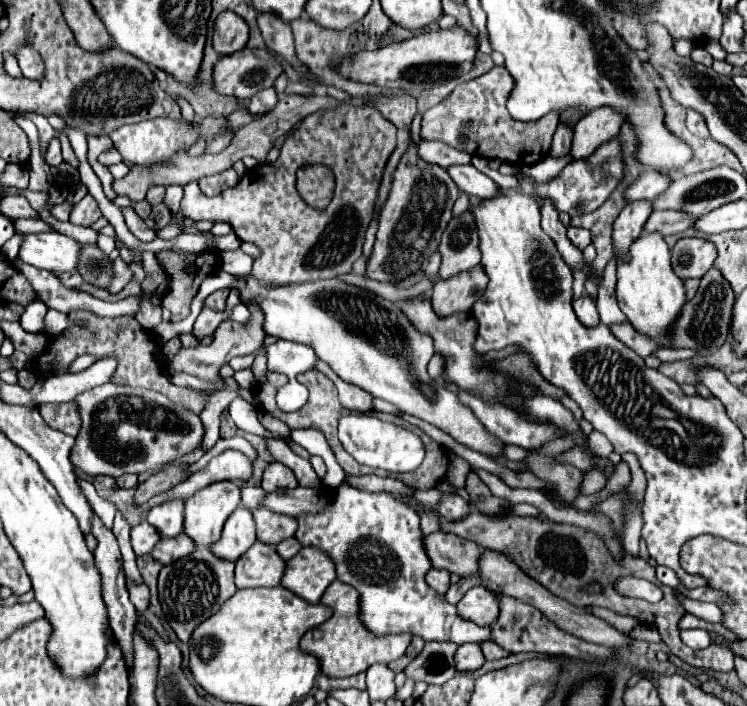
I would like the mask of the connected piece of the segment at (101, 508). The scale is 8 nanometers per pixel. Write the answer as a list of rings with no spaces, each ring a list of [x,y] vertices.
[[[79,480],[79,486],[83,488],[83,492],[85,492],[87,500],[91,500],[91,506],[93,506],[93,508],[95,508],[95,512],[99,514],[99,520],[103,522],[103,526],[111,528],[111,526],[113,526],[115,512],[117,512],[117,508],[113,506],[113,502],[99,498],[99,494],[97,494],[97,492],[95,492],[95,488],[93,488],[93,484],[91,484],[91,482],[87,482],[87,480]]]

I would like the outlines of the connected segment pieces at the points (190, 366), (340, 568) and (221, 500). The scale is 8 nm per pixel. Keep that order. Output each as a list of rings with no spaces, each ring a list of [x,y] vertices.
[[[255,308],[251,310],[251,322],[249,324],[239,324],[233,322],[231,326],[227,326],[227,322],[223,322],[217,330],[215,330],[215,340],[209,346],[195,346],[195,348],[181,348],[173,358],[171,358],[171,368],[177,372],[187,372],[193,376],[199,376],[203,380],[217,380],[219,378],[219,368],[223,364],[227,364],[233,356],[245,356],[245,354],[253,354],[261,348],[263,344],[263,328],[261,328],[261,320],[259,320],[259,312],[255,312]]]
[[[341,484],[337,490],[329,492],[329,500],[331,500],[331,504],[323,512],[321,518],[315,514],[309,514],[311,518],[309,516],[299,518],[301,526],[295,536],[299,538],[299,542],[303,546],[323,548],[333,558],[339,580],[355,586],[361,592],[361,620],[363,620],[363,624],[367,624],[367,628],[371,632],[375,632],[377,636],[409,632],[409,634],[421,636],[425,642],[449,640],[455,644],[467,644],[467,642],[481,644],[481,642],[493,640],[491,626],[477,626],[475,622],[461,618],[453,604],[449,604],[443,596],[439,596],[433,588],[429,588],[425,584],[423,576],[431,568],[431,562],[427,560],[427,554],[423,552],[423,542],[421,542],[423,534],[421,534],[419,516],[415,510],[411,510],[407,504],[395,500],[387,492],[369,494],[369,492],[355,490],[347,484]]]
[[[231,480],[209,484],[185,502],[185,534],[197,546],[211,546],[221,538],[225,520],[241,502],[239,486]]]

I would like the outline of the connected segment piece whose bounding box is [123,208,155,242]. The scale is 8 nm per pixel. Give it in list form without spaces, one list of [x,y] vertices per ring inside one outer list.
[[[123,208],[123,214],[125,214],[127,228],[131,230],[131,234],[133,234],[137,240],[141,240],[141,242],[151,242],[151,240],[155,240],[155,232],[145,226],[145,220],[139,218],[133,208]]]

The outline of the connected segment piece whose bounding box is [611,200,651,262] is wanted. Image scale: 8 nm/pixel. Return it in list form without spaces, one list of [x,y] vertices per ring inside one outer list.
[[[639,200],[635,204],[629,204],[623,208],[619,218],[613,224],[613,256],[615,262],[627,262],[629,260],[629,246],[637,240],[637,236],[643,232],[643,224],[647,222],[647,216],[651,214],[651,202]]]

